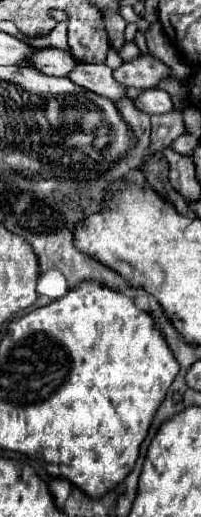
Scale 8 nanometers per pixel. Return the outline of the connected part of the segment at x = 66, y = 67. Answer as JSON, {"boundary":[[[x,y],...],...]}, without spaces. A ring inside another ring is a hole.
{"boundary":[[[41,48],[41,50],[35,50],[31,54],[31,60],[29,60],[31,66],[35,66],[39,72],[43,74],[51,74],[51,76],[67,76],[73,66],[75,66],[75,60],[71,58],[69,52],[65,50],[57,50],[57,48]]]}

